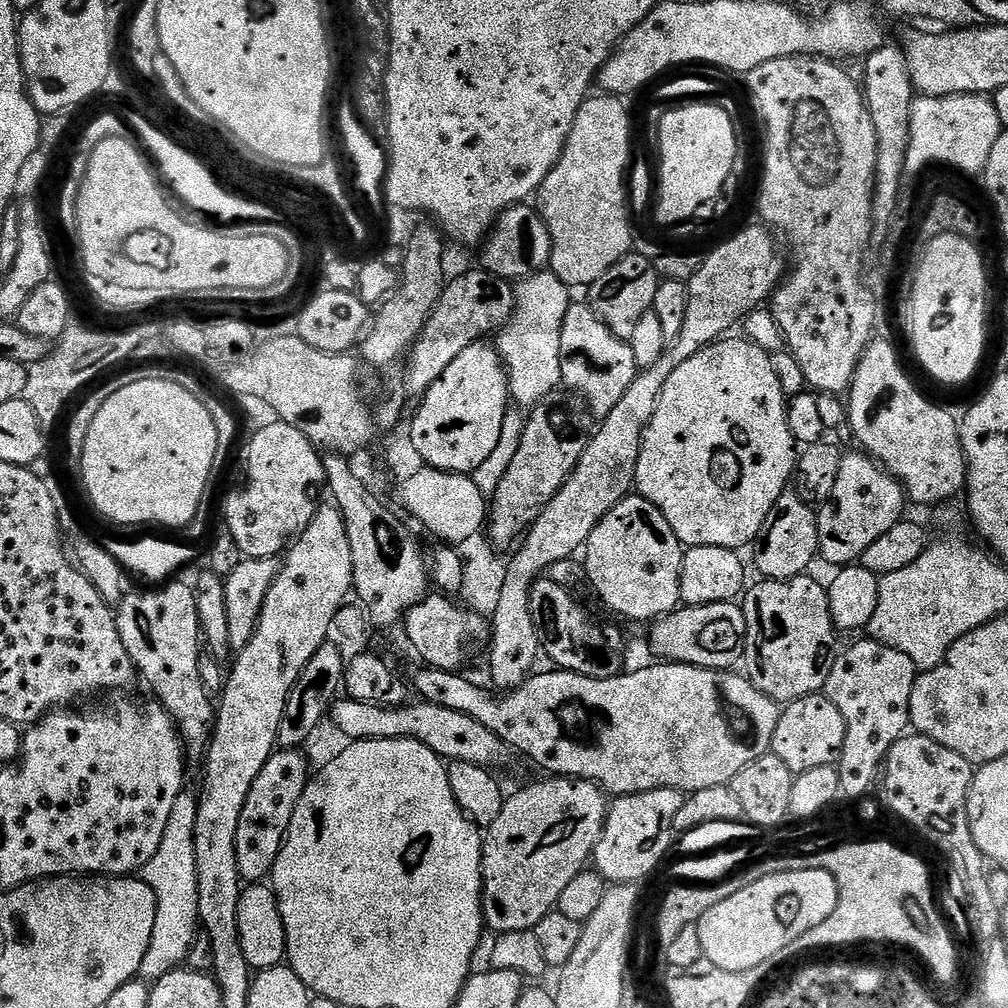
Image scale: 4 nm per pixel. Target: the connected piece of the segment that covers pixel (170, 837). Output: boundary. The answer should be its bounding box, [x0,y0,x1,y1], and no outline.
[139,790,200,982]

